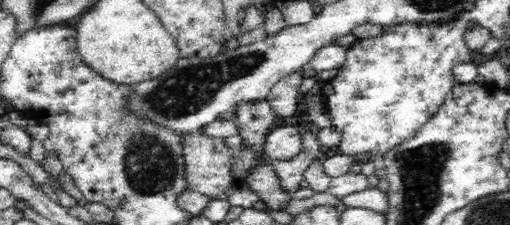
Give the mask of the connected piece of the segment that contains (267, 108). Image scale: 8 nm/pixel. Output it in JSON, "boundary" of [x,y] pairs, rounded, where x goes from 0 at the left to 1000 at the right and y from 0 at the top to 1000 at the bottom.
{"boundary":[[[522,444],[471,462],[459,480],[459,507],[471,564],[467,596],[475,609],[476,649],[510,671],[510,689],[522,689],[516,676],[522,591],[545,547],[529,458]]]}

